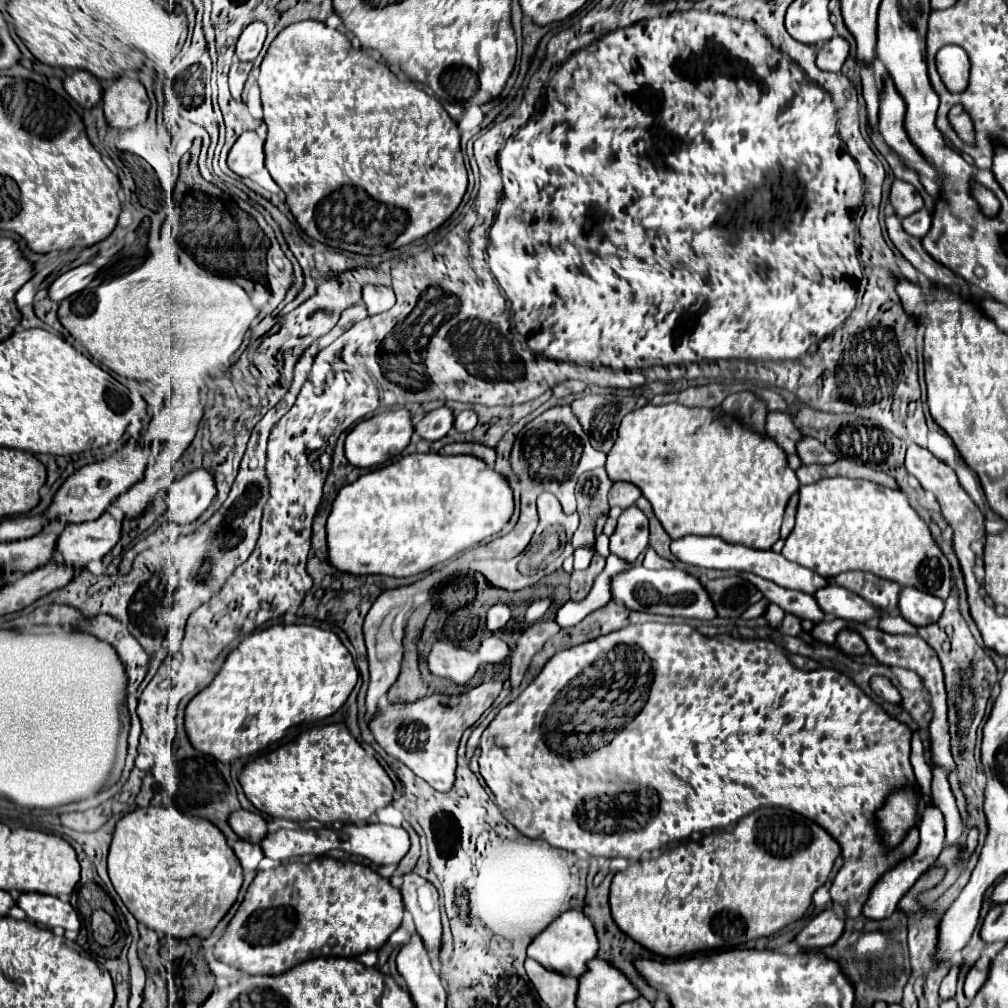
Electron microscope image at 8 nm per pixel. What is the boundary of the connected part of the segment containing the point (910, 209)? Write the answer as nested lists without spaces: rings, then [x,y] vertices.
[[[898,179],[892,183],[890,203],[892,203],[896,215],[902,219],[912,215],[914,211],[918,211],[924,205],[924,201],[922,201],[922,197],[914,185],[910,185],[906,181],[898,181]]]

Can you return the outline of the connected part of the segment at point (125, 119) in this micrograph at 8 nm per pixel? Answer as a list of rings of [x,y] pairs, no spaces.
[[[120,77],[104,91],[104,115],[110,127],[130,129],[146,121],[150,99],[138,79]]]

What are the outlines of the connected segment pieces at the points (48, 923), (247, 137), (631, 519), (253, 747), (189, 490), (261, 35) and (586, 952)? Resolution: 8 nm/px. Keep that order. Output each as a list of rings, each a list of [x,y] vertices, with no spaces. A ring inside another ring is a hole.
[[[22,893],[18,897],[16,905],[36,925],[44,925],[44,927],[50,927],[50,929],[62,927],[62,929],[70,929],[70,931],[80,929],[80,917],[78,917],[76,909],[70,903],[62,903],[60,899],[56,899],[52,895]]]
[[[246,131],[238,137],[228,153],[228,167],[240,177],[250,177],[264,169],[264,141],[256,131]]]
[[[632,505],[632,509],[624,509],[616,531],[610,535],[610,551],[626,561],[636,561],[636,557],[648,545],[648,519],[646,515]]]
[[[274,625],[252,633],[226,657],[214,681],[186,705],[184,727],[190,743],[198,751],[216,757],[222,763],[232,763],[234,759],[252,755],[280,741],[286,729],[294,725],[334,715],[356,687],[356,681],[358,669],[336,633],[314,625]]]
[[[194,469],[174,481],[168,489],[166,515],[174,523],[192,523],[210,507],[214,497],[216,483],[212,473],[206,469]]]
[[[250,23],[238,43],[236,43],[236,55],[240,61],[254,61],[258,57],[258,53],[262,51],[262,45],[264,45],[264,39],[266,39],[266,25],[264,23]]]
[[[566,911],[556,921],[552,921],[540,935],[532,939],[528,945],[528,957],[538,961],[542,967],[558,971],[562,975],[582,975],[586,971],[586,961],[596,957],[598,939],[590,919],[582,911]]]

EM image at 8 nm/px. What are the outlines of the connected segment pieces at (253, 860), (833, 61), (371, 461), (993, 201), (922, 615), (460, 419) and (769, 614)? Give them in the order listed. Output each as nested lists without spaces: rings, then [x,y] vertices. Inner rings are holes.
[[[240,839],[238,843],[234,843],[232,849],[234,849],[236,857],[240,859],[244,871],[256,871],[260,859],[264,857],[264,855],[262,855],[262,849],[260,849],[258,843],[246,843],[246,841]]]
[[[836,35],[836,37],[832,37],[830,41],[826,41],[824,47],[818,51],[816,65],[818,65],[820,69],[824,69],[824,71],[834,71],[834,73],[838,73],[838,71],[842,69],[844,61],[846,61],[848,53],[850,53],[850,43],[848,43],[844,37]]]
[[[406,409],[376,413],[374,417],[354,425],[354,429],[348,433],[346,443],[344,443],[346,459],[354,467],[374,467],[374,465],[386,463],[406,449],[406,445],[410,443],[412,431],[414,429],[412,429],[412,421],[410,421],[410,413]]]
[[[974,179],[970,181],[971,193],[980,206],[980,211],[986,217],[995,217],[1000,211],[1000,202],[996,196],[981,184],[974,184]]]
[[[904,587],[900,595],[900,613],[906,621],[910,621],[916,627],[936,623],[944,611],[944,601],[926,595],[914,587]]]
[[[462,411],[456,415],[456,421],[454,421],[454,429],[458,433],[466,433],[466,431],[472,431],[476,427],[476,413],[474,411]]]
[[[770,603],[770,605],[768,605],[768,611],[766,611],[766,615],[764,615],[768,627],[770,627],[770,629],[778,629],[778,625],[782,623],[782,617],[784,617],[784,611],[782,611],[778,605]]]

